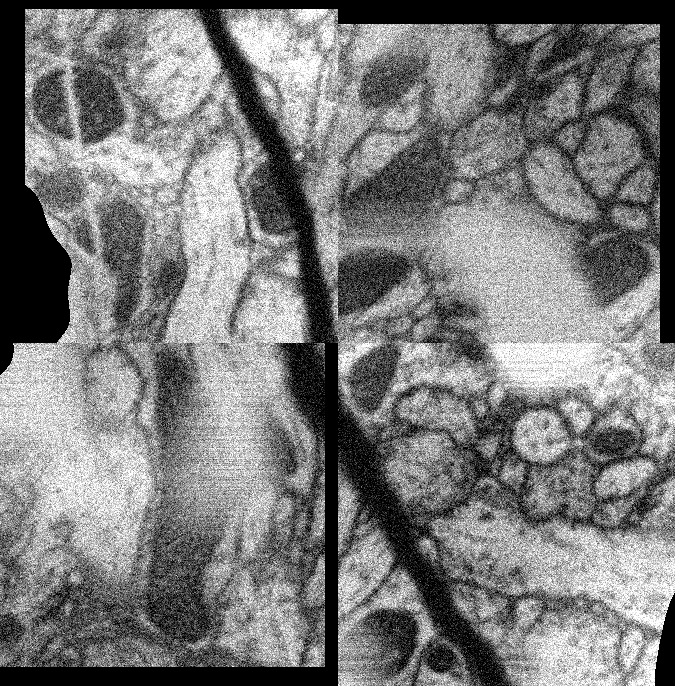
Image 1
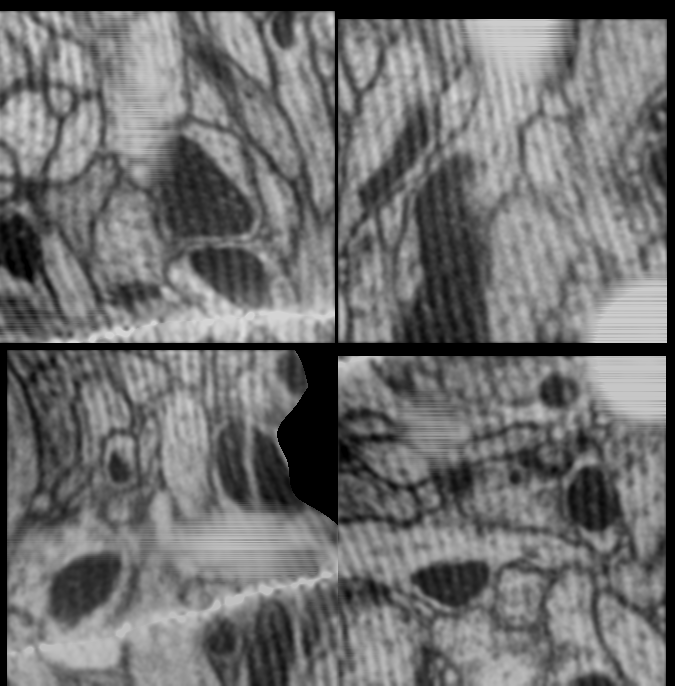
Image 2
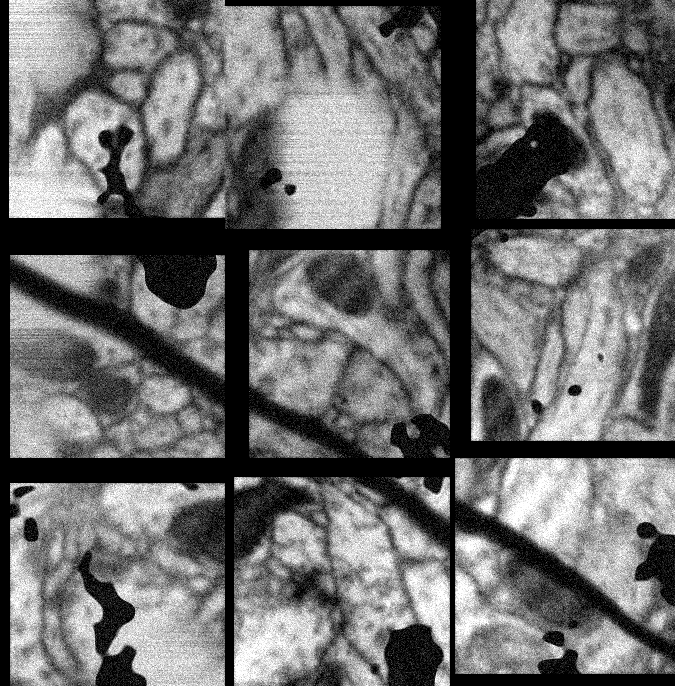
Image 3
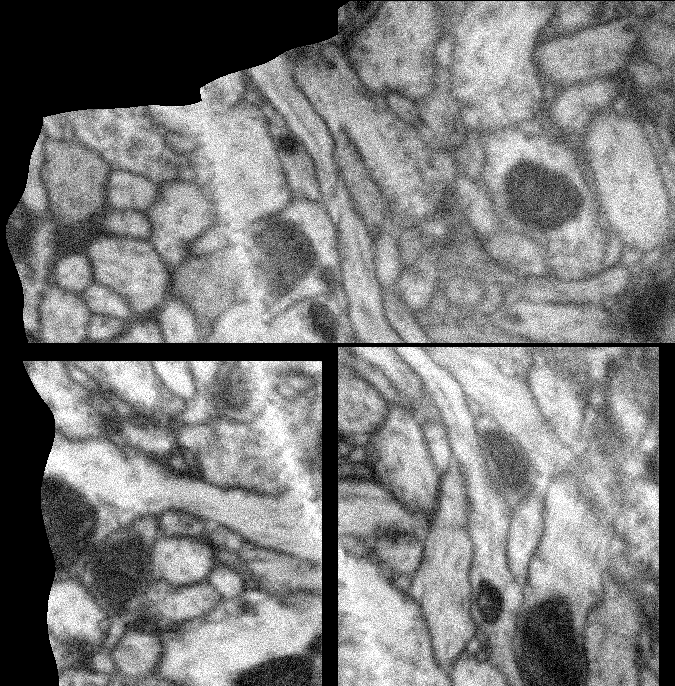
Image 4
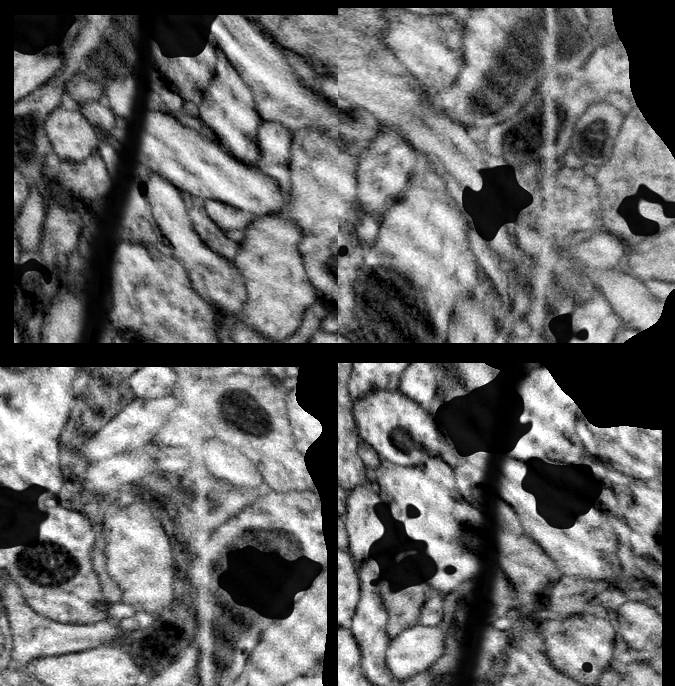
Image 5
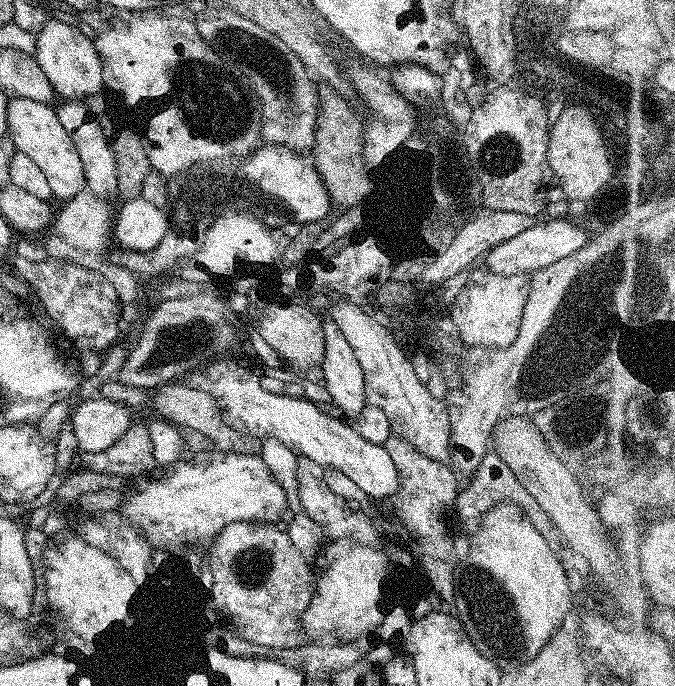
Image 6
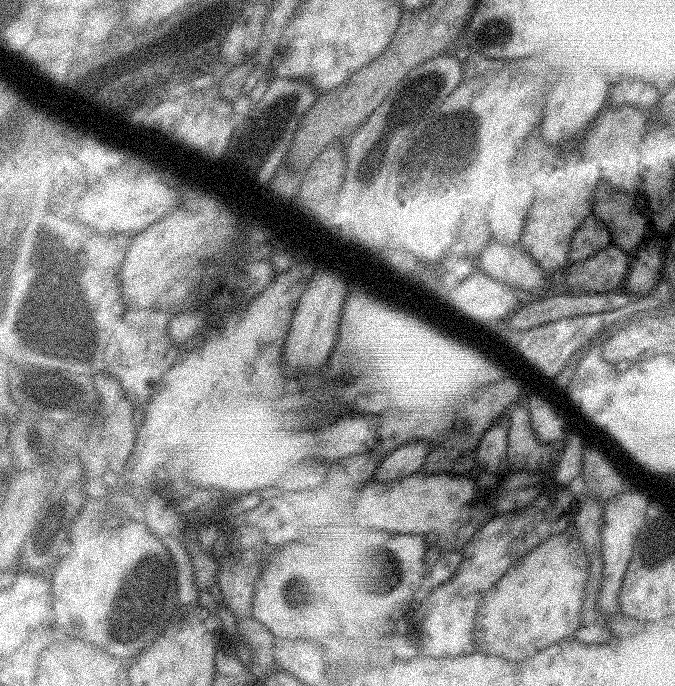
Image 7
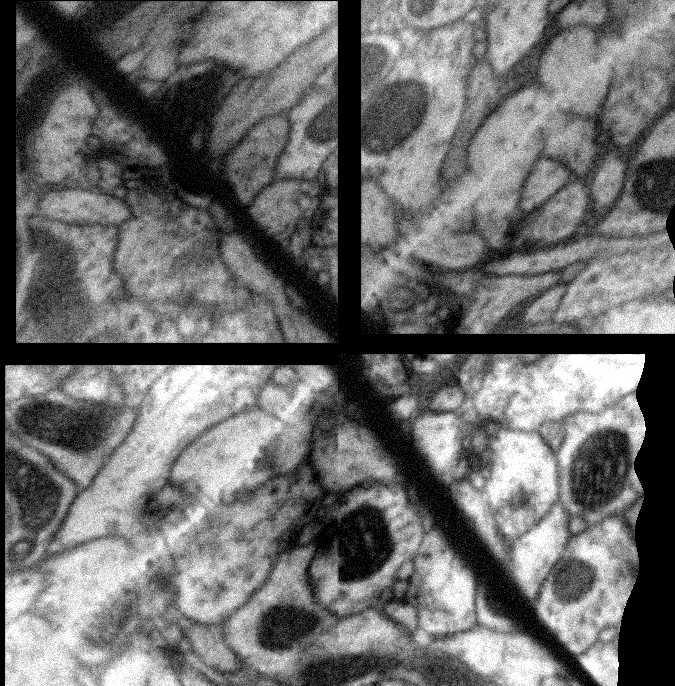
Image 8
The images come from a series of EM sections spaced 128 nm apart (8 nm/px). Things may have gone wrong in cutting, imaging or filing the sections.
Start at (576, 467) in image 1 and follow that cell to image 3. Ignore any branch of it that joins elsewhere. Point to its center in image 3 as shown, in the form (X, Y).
(143, 430)

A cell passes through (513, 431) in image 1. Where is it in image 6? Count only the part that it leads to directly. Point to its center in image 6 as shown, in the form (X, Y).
(101, 422)

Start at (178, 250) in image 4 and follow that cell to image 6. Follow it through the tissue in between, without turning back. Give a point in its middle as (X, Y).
(68, 58)

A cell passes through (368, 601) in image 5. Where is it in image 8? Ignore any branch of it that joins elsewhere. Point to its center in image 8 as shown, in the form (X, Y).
(491, 139)

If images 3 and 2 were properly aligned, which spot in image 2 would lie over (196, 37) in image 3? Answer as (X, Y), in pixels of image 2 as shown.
(110, 70)

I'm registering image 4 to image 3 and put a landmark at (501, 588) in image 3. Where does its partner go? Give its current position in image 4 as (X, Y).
(519, 677)

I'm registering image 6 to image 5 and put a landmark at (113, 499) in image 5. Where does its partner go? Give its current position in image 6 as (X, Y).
(560, 85)

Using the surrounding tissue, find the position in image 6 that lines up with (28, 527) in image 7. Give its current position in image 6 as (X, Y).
(592, 568)

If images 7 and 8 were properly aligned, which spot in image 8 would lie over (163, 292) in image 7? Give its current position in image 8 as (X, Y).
(160, 282)

